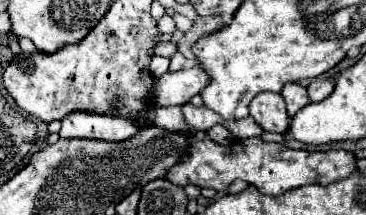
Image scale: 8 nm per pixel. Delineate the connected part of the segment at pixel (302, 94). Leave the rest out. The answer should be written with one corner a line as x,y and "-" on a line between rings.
286,83
284,89
282,89
282,97
286,101
286,109
288,109
290,117
296,115
304,105
310,103
306,87
300,85
300,83

